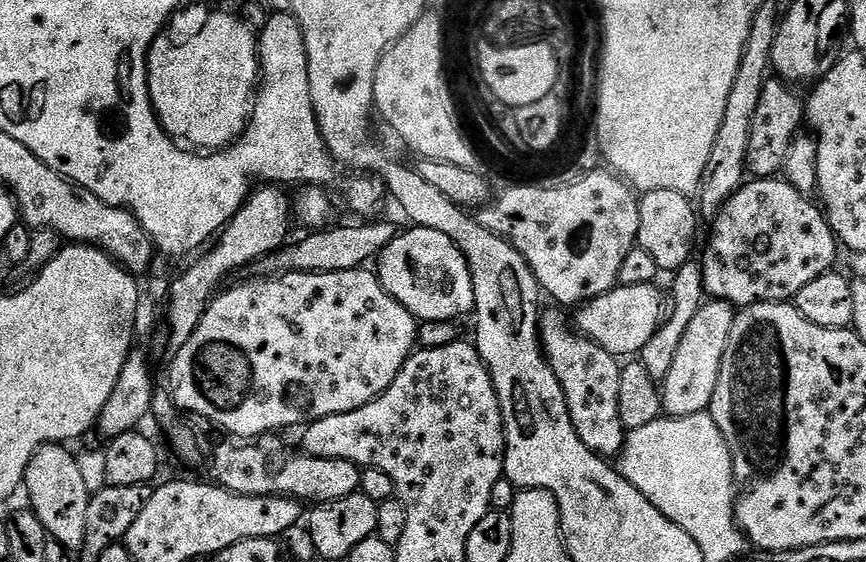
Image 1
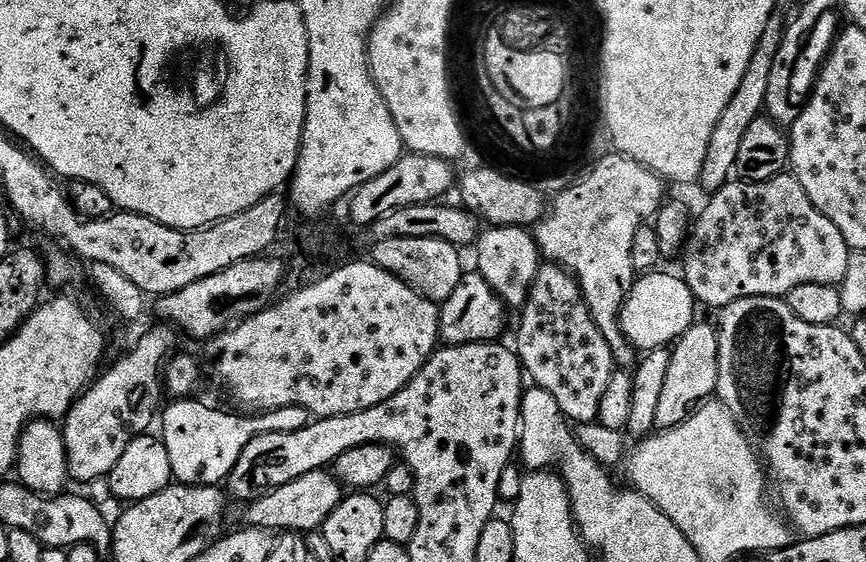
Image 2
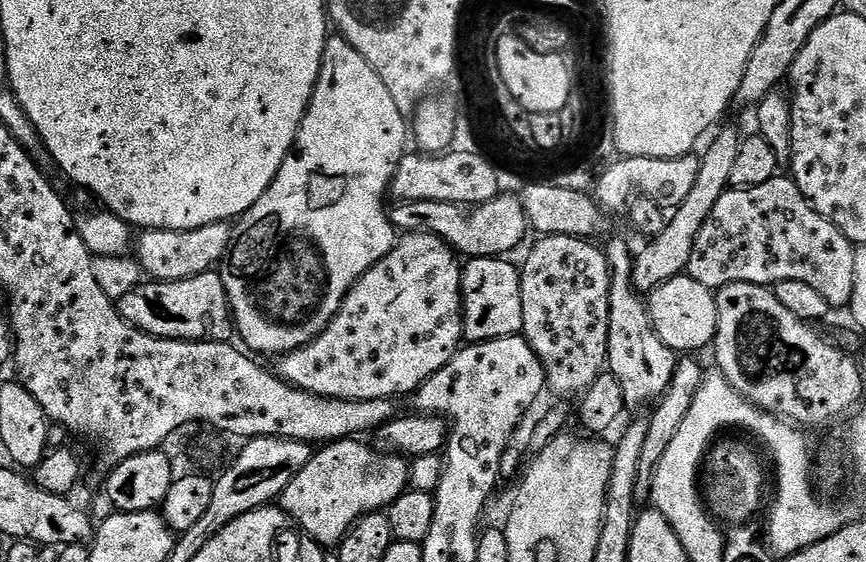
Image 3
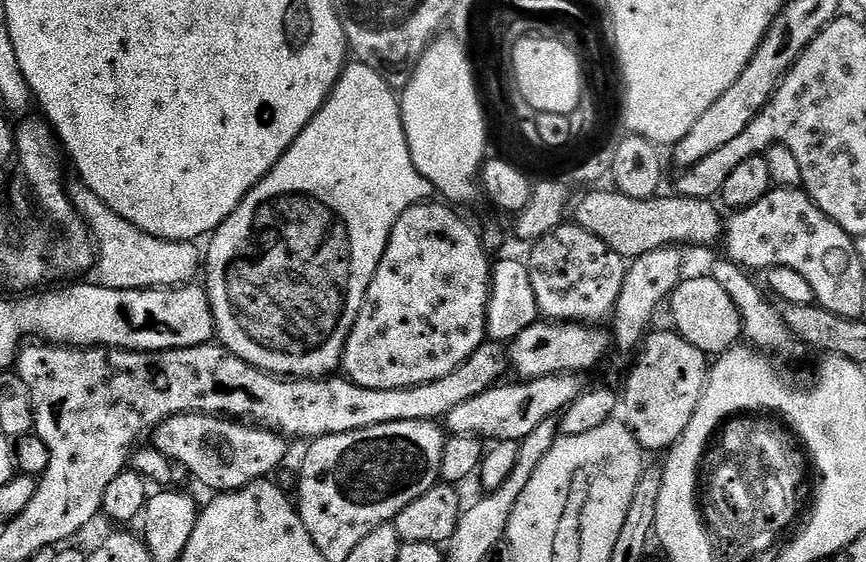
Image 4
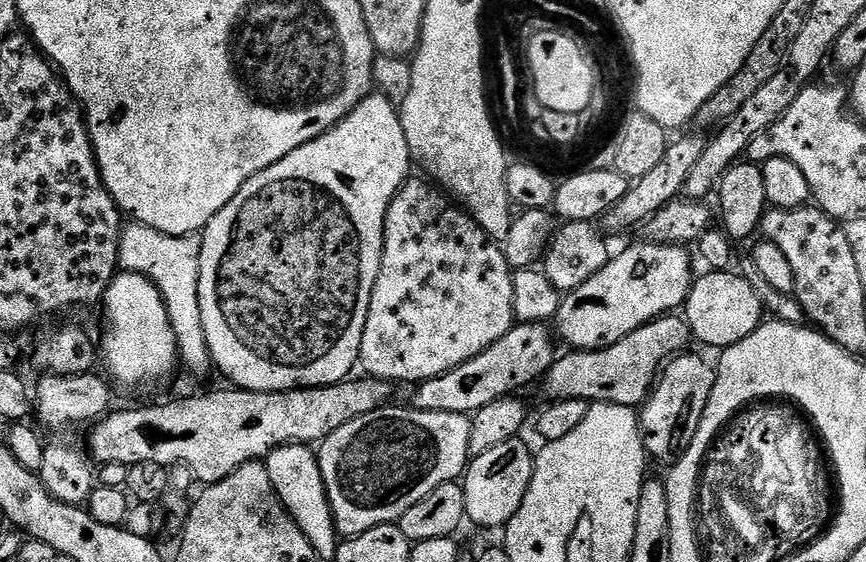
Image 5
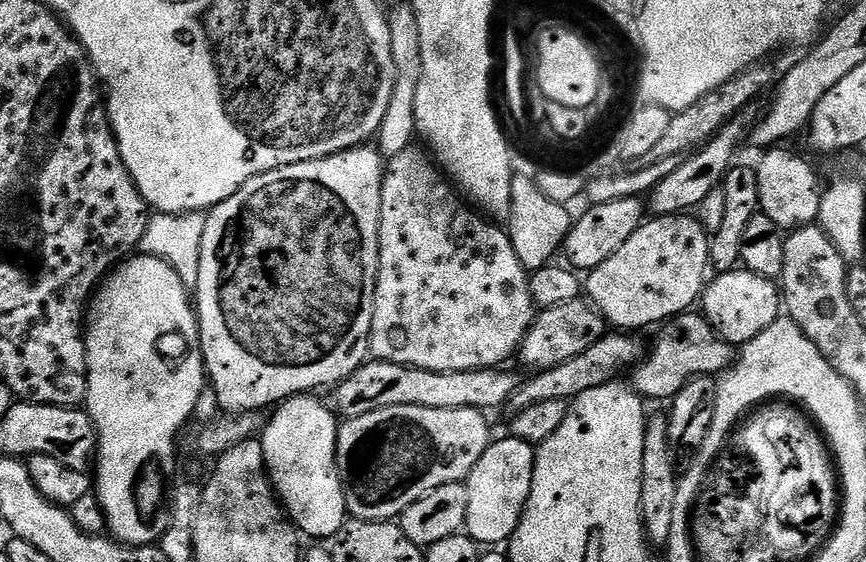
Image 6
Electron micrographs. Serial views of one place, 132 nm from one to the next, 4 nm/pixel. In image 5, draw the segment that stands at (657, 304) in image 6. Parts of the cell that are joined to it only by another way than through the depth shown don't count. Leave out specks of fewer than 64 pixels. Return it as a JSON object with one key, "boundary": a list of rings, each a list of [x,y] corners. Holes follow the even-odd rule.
{"boundary":[[[643,243],[632,244],[625,252],[620,252],[617,256],[615,253],[609,259],[608,265],[598,274],[594,274],[594,278],[586,278],[582,286],[578,286],[561,299],[554,328],[559,339],[561,341],[564,339],[568,343],[569,349],[594,352],[598,348],[609,348],[614,346],[614,342],[626,338],[626,334],[641,328],[643,324],[648,324],[658,319],[659,316],[683,309],[684,301],[688,299],[694,279],[692,260],[688,257],[689,249],[678,244]]]}

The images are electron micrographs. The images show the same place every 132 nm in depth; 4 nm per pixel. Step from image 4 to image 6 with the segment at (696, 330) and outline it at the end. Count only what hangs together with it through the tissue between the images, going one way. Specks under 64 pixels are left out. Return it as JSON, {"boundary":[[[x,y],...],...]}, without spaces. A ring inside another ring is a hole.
{"boundary":[[[747,270],[721,272],[715,278],[707,281],[702,293],[702,314],[712,323],[716,335],[721,336],[728,344],[748,344],[758,338],[758,334],[762,334],[766,326],[781,319],[782,292],[777,281],[767,280],[765,276]]]}

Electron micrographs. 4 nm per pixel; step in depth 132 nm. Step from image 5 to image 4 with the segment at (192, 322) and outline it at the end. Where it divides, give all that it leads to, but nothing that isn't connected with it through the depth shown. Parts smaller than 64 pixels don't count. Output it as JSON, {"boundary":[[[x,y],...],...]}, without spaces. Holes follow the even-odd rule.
{"boundary":[[[79,182],[67,185],[68,197],[80,215],[94,241],[96,262],[94,272],[99,283],[118,290],[135,288],[178,288],[191,284],[202,272],[202,252],[195,243],[187,240],[163,240],[154,234],[146,234],[134,222],[126,222],[94,190]]]}

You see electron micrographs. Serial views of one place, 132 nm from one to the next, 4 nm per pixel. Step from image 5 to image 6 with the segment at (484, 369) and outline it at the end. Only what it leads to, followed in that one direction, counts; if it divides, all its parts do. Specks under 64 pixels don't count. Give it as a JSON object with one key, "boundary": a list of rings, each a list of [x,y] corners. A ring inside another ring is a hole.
{"boundary":[[[587,299],[562,302],[562,306],[543,309],[533,320],[526,338],[520,344],[518,360],[521,360],[528,370],[562,366],[562,362],[578,358],[582,350],[590,350],[590,346],[604,335],[606,335],[606,321]]]}

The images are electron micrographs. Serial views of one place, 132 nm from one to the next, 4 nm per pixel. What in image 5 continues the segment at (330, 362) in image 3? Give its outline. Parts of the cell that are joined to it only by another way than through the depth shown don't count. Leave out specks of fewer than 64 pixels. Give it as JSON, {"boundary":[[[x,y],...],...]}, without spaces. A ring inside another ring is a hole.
{"boundary":[[[415,178],[405,180],[400,188],[400,193],[390,202],[387,212],[384,213],[382,262],[378,270],[378,278],[374,282],[374,290],[370,294],[370,310],[366,314],[366,330],[362,330],[362,346],[358,361],[359,367],[361,369],[364,367],[363,371],[369,376],[389,382],[405,380],[409,386],[422,384],[430,378],[438,378],[442,374],[470,362],[470,358],[482,354],[482,350],[494,346],[494,342],[498,342],[498,338],[505,336],[517,323],[514,314],[514,282],[512,281],[514,269],[508,265],[505,249],[497,241],[491,240],[486,234],[486,230],[482,230],[478,226],[478,222],[474,222],[474,218],[469,216],[463,207],[457,206],[455,203],[448,204],[449,197],[435,183],[429,182],[427,179],[424,180],[415,180]]]}

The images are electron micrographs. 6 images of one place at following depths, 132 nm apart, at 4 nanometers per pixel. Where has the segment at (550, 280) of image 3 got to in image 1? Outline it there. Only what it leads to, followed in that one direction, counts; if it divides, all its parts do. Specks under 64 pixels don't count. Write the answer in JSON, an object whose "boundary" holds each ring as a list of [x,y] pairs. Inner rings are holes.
{"boundary":[[[552,306],[540,318],[540,347],[548,359],[550,370],[562,382],[562,392],[566,394],[566,406],[570,406],[570,418],[578,438],[586,442],[591,452],[605,458],[619,457],[624,448],[626,429],[618,412],[619,390],[622,387],[621,361],[612,356],[598,342],[584,336],[560,312]]]}

